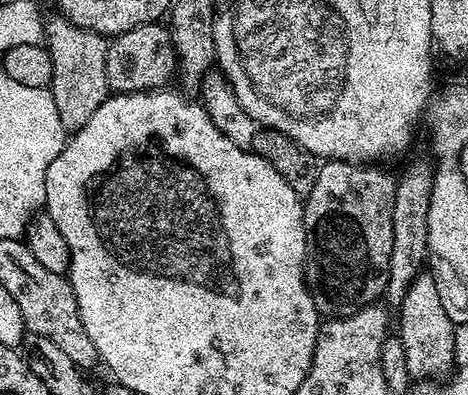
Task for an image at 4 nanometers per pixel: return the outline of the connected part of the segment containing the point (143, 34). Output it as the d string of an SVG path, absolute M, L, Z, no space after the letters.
M149 22L123 32L109 41L107 53L107 79L112 92L116 93L141 93L150 89L158 89L166 86L169 77L176 72L176 53L172 41L172 32L158 22Z

